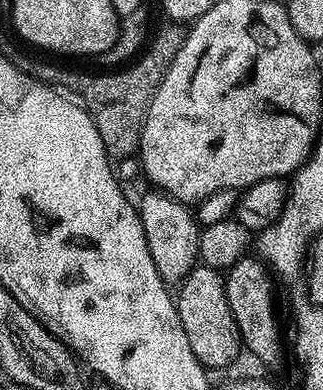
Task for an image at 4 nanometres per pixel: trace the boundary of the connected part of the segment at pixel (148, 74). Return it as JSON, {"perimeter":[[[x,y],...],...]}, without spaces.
{"perimeter":[[[170,23],[166,27],[156,38],[154,38],[155,36],[151,38],[150,44],[139,56],[127,62],[123,67],[113,68],[116,69],[113,73],[75,73],[72,69],[55,69],[50,62],[35,61],[32,57],[19,58],[18,64],[22,71],[26,71],[32,77],[37,77],[39,81],[47,81],[49,85],[59,87],[79,98],[84,108],[88,110],[88,114],[94,119],[94,127],[98,127],[98,135],[102,135],[104,150],[108,152],[109,158],[135,158],[140,148],[140,133],[144,130],[144,117],[148,114],[150,103],[170,67],[170,63],[174,63],[174,55],[178,55],[184,42],[185,30],[179,24]]]}

